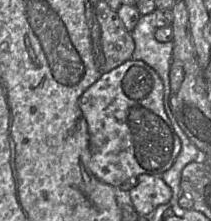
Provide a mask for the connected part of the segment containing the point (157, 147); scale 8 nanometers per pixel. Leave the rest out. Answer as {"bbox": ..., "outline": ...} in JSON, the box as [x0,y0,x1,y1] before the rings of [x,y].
{"bbox":[78,59,181,194],"outline":[[[129,59],[103,73],[78,100],[89,134],[89,169],[104,183],[127,194],[140,174],[161,175],[175,162],[181,141],[165,112],[164,85],[142,60]]]}

